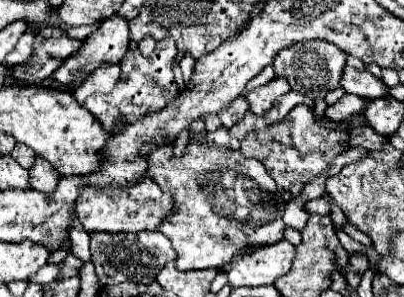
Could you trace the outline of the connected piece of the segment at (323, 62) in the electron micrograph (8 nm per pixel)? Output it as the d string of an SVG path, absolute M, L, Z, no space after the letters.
M309 40L279 52L279 56L275 58L275 76L287 78L291 88L299 94L305 94L313 100L319 100L319 98L323 100L327 92L339 88L345 66L347 66L347 54L341 48L325 40Z

